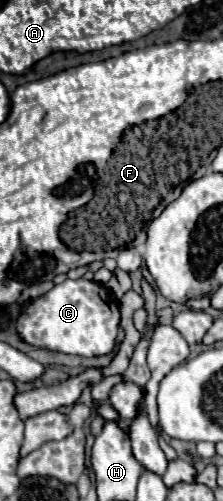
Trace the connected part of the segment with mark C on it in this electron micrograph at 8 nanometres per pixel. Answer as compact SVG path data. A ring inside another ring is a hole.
M66 279L64 283L54 285L46 295L30 301L16 321L20 341L38 349L80 357L114 353L118 327L118 299L102 283L86 279Z

